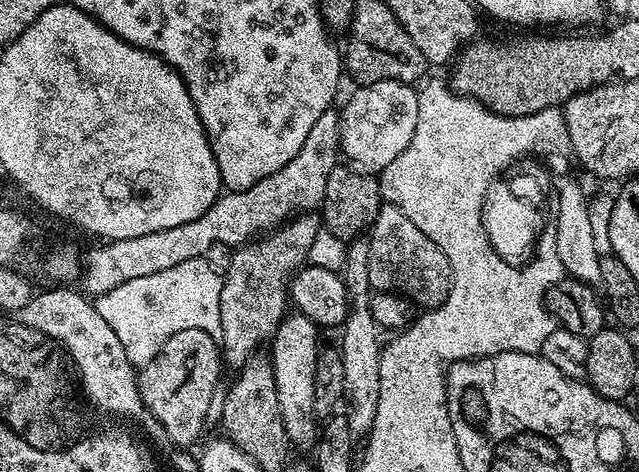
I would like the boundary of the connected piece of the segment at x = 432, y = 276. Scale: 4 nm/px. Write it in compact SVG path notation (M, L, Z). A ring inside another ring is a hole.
M382 202L373 226L368 228L369 256L367 257L367 273L369 285L374 292L392 291L394 295L404 295L406 299L422 308L437 307L449 295L453 288L453 270L449 258L419 229L419 225L411 222L411 217L403 213L394 203Z

